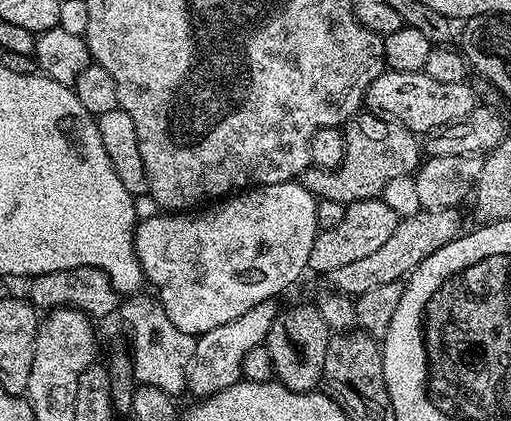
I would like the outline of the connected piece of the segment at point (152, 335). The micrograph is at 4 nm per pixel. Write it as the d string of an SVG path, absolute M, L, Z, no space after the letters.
M127 298L118 309L118 315L132 327L130 350L133 376L139 384L158 387L167 395L176 397L180 391L187 388L188 367L193 359L196 339L174 325L159 300L140 298Z

